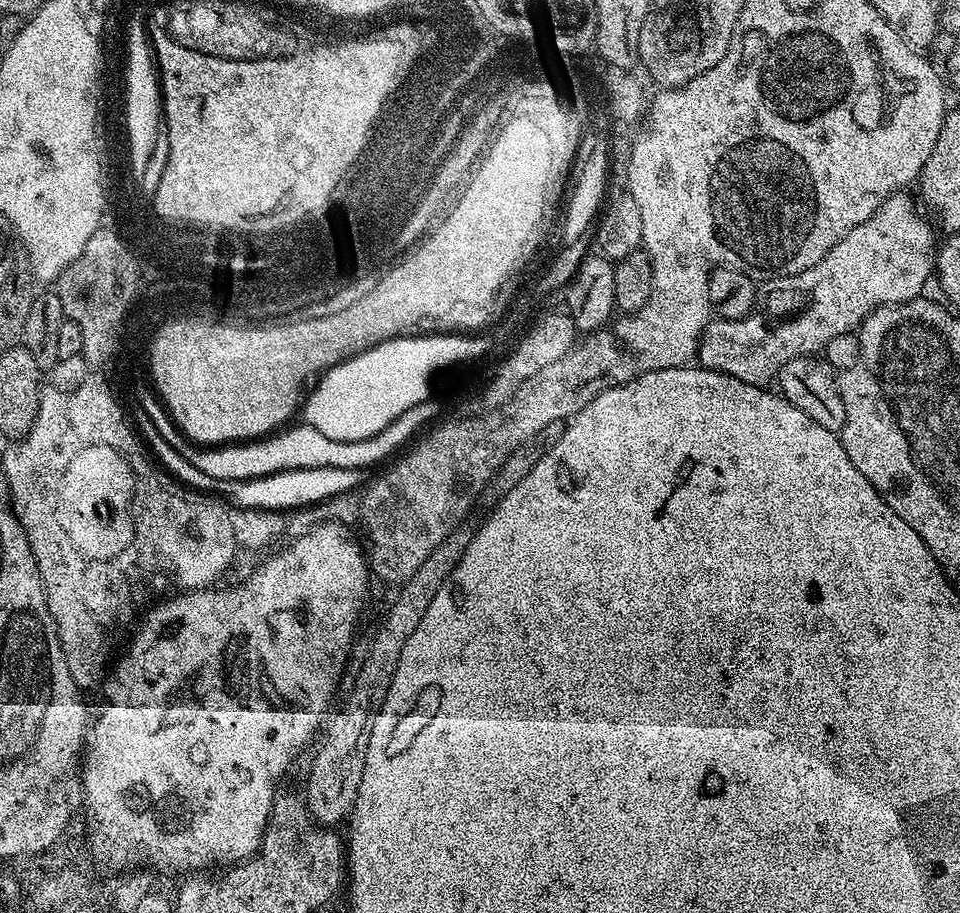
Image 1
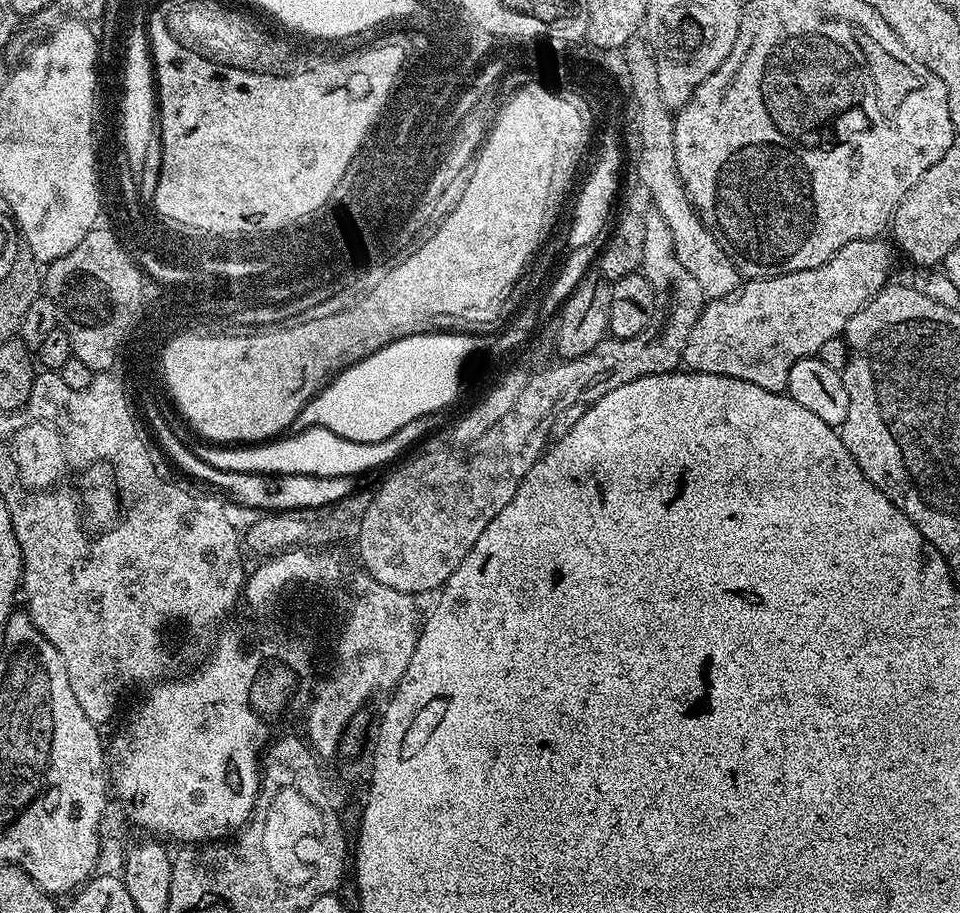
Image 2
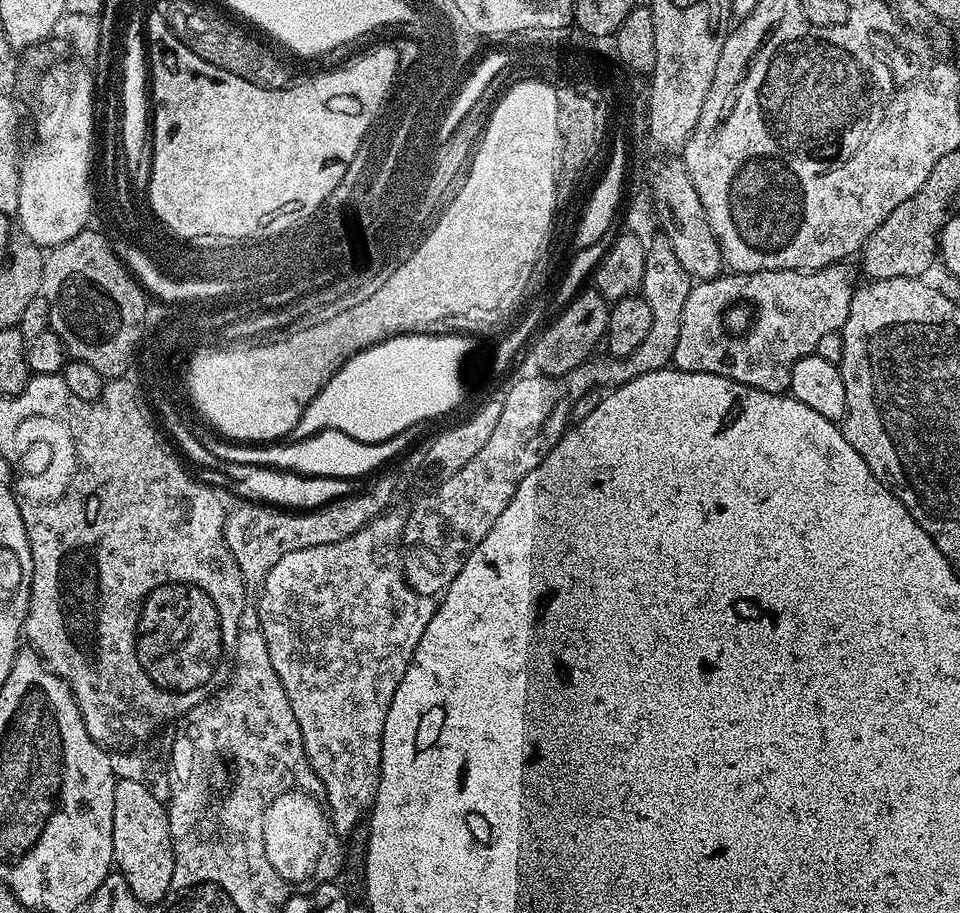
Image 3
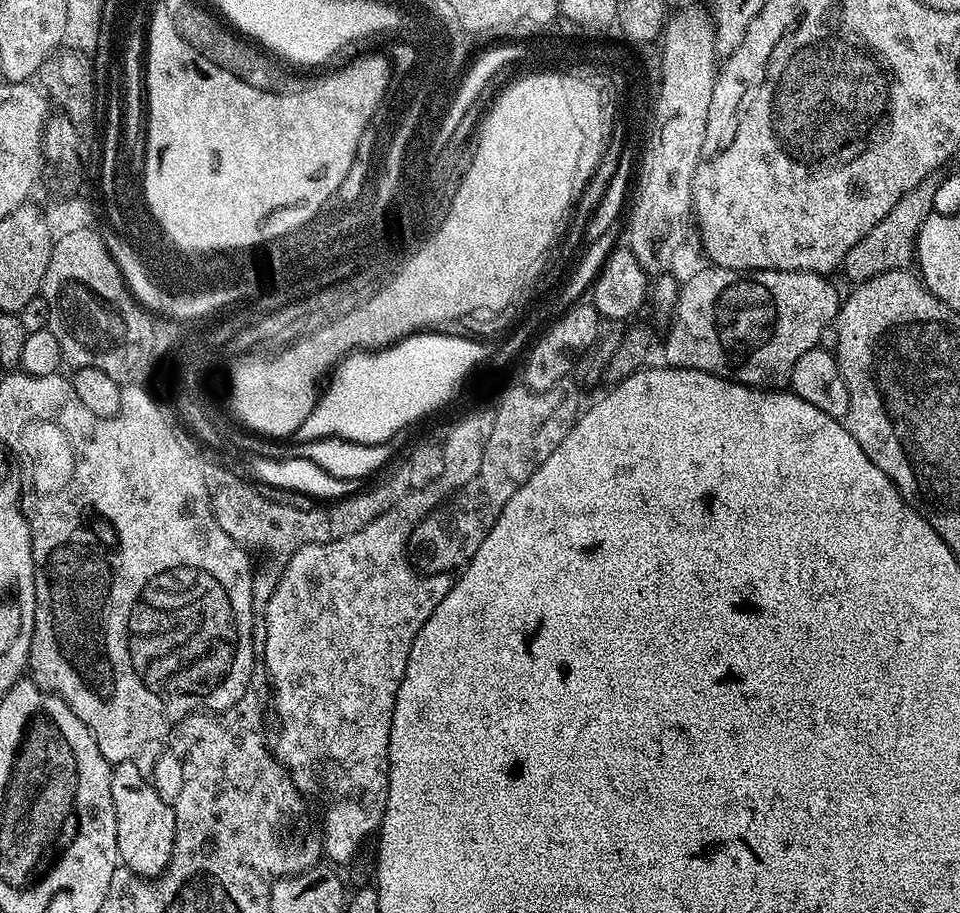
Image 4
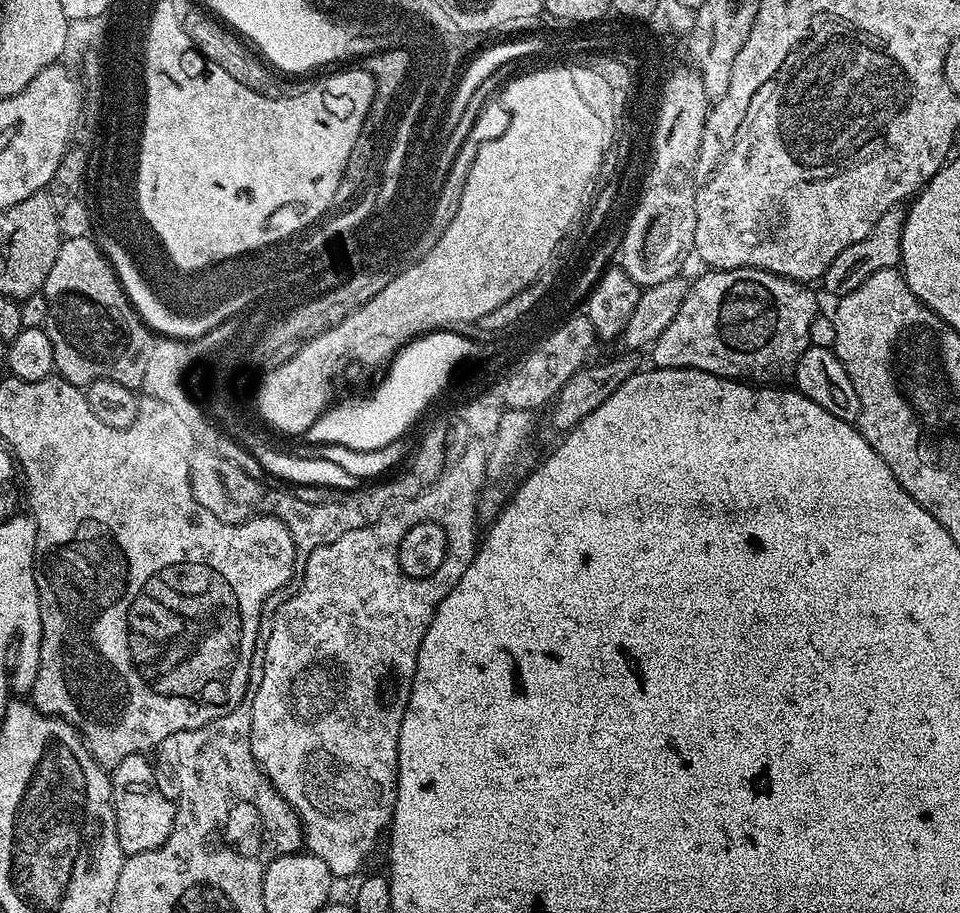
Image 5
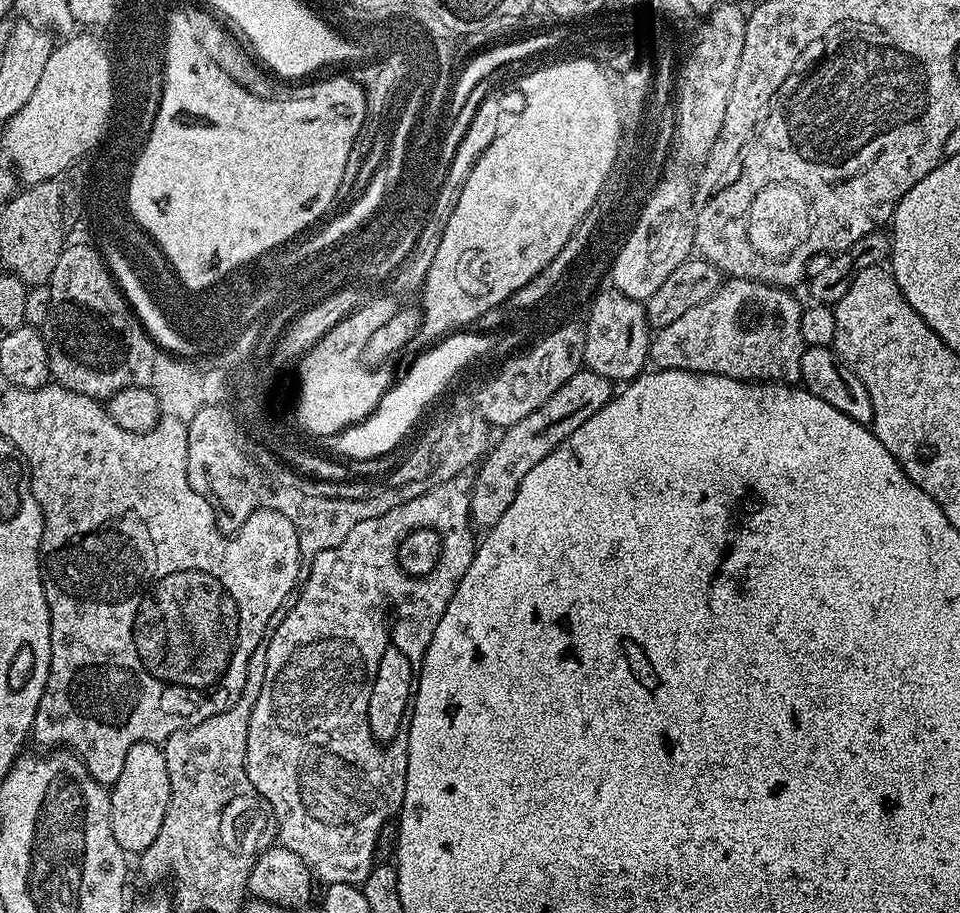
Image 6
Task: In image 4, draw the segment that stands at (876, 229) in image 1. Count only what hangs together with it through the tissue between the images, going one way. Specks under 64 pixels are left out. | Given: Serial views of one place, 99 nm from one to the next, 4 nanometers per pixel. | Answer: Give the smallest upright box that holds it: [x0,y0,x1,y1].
[663,267,841,390]

